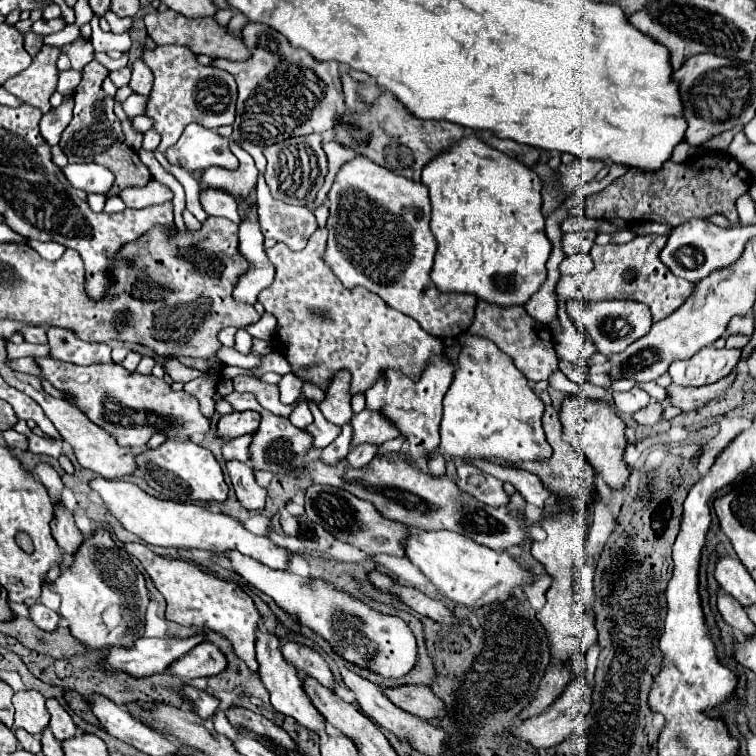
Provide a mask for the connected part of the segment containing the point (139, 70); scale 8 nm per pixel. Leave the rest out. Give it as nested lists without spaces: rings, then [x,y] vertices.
[[[137,60],[133,64],[133,76],[131,76],[131,82],[129,82],[129,88],[135,92],[135,94],[141,94],[145,98],[149,98],[151,90],[153,90],[154,76],[150,68]]]

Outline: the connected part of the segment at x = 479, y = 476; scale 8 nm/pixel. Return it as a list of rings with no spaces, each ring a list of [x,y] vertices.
[[[469,463],[457,466],[456,483],[465,494],[487,506],[505,506],[509,496],[503,492],[503,482]]]

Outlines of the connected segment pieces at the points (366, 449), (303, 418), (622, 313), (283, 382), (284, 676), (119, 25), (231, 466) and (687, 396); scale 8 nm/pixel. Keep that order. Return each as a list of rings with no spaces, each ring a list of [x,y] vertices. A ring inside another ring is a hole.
[[[361,444],[350,450],[347,458],[350,465],[354,468],[360,468],[367,465],[375,456],[378,446],[373,444]]]
[[[301,400],[301,402],[293,408],[293,412],[289,414],[289,420],[291,420],[291,424],[297,426],[297,428],[309,426],[309,424],[313,422],[313,414],[311,414],[311,410],[309,410],[309,404],[307,404],[305,400]]]
[[[615,300],[615,302],[599,302],[599,304],[585,304],[585,302],[567,302],[567,314],[577,322],[577,326],[591,336],[597,344],[597,350],[605,356],[623,352],[629,344],[643,338],[651,330],[651,314],[645,304],[629,302],[629,300]]]
[[[292,373],[282,377],[278,384],[279,397],[283,404],[293,404],[302,397],[303,382]]]
[[[265,628],[259,630],[259,640],[257,640],[257,662],[259,662],[259,680],[261,684],[267,688],[269,696],[271,696],[271,704],[277,712],[285,714],[285,716],[291,716],[297,724],[301,724],[303,728],[307,728],[309,732],[313,734],[319,734],[319,736],[325,736],[325,718],[315,710],[313,702],[309,700],[309,696],[305,694],[303,690],[303,684],[301,684],[301,678],[297,678],[297,672],[293,670],[293,666],[289,666],[281,652],[279,652],[279,640],[267,632]]]
[[[107,12],[103,18],[111,24],[111,32],[115,32],[115,34],[130,31],[133,25],[131,17],[119,18],[118,16],[115,16],[113,12]]]
[[[233,460],[233,462],[227,462],[227,472],[229,472],[231,484],[237,492],[237,498],[245,508],[253,510],[253,508],[265,506],[267,490],[255,482],[255,474],[253,474],[251,466]]]
[[[739,364],[733,368],[733,372],[725,378],[721,378],[719,382],[711,384],[711,386],[699,386],[699,388],[683,388],[683,386],[669,386],[669,402],[673,406],[679,406],[681,410],[689,412],[689,410],[697,410],[705,404],[709,404],[711,400],[721,398],[721,394],[733,386],[735,378],[739,374]]]

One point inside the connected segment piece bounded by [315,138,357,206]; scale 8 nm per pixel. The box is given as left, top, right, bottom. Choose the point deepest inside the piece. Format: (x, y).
(338, 154)

